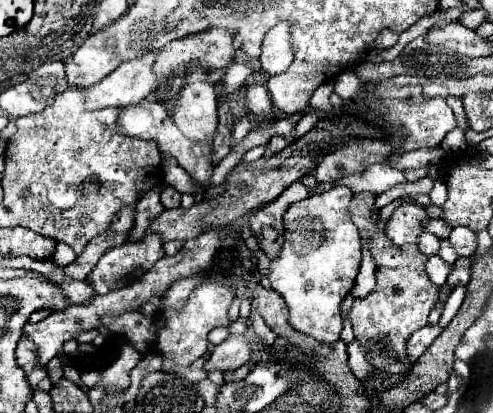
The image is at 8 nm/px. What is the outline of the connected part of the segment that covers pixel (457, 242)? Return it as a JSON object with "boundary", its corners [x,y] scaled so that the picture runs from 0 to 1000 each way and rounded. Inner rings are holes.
{"boundary":[[[929,550],[913,564],[909,574],[913,593],[921,598],[921,608],[929,613],[929,622],[953,622],[957,617],[957,596],[959,603],[968,603],[968,574],[966,564],[955,554],[945,554],[945,550]],[[925,559],[937,559],[937,564],[925,564]],[[949,559],[949,564],[945,564]]]}

